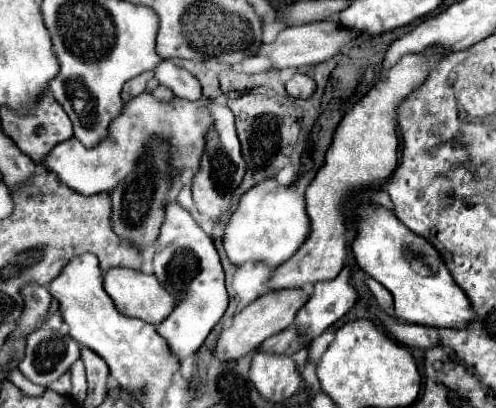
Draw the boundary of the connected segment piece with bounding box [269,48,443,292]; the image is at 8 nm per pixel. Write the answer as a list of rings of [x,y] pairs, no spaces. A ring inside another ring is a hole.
[[[427,48],[421,54],[403,56],[383,74],[379,84],[371,88],[367,96],[343,116],[341,124],[333,134],[333,142],[325,154],[325,162],[305,192],[311,234],[305,244],[275,270],[269,282],[271,290],[303,288],[305,292],[311,292],[315,282],[331,280],[341,272],[347,254],[345,204],[359,190],[389,180],[389,174],[393,174],[397,166],[399,148],[397,106],[427,80],[431,70],[441,60],[443,54],[437,48]]]

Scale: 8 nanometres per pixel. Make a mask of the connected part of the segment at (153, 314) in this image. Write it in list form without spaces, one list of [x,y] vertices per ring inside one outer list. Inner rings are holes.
[[[129,268],[109,270],[105,274],[105,290],[113,298],[115,308],[121,314],[145,320],[153,326],[161,324],[167,318],[167,314],[173,312],[173,306],[175,306],[175,298],[157,282],[155,276],[149,276],[149,274],[143,274],[143,272],[137,272],[137,270],[129,270]]]

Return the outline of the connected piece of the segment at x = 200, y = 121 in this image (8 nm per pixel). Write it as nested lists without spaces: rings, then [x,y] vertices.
[[[143,92],[125,102],[121,114],[109,126],[107,138],[103,138],[97,146],[85,148],[81,142],[77,142],[77,138],[65,140],[47,154],[43,166],[45,170],[55,172],[63,184],[77,190],[79,194],[111,194],[125,180],[125,176],[133,172],[133,166],[137,166],[149,144],[159,140],[167,144],[167,166],[171,168],[171,178],[179,174],[183,184],[191,184],[193,174],[197,174],[197,166],[201,164],[209,126],[213,126],[213,118],[209,118],[209,110],[205,110],[205,96],[195,102],[181,98],[157,102],[151,92]]]

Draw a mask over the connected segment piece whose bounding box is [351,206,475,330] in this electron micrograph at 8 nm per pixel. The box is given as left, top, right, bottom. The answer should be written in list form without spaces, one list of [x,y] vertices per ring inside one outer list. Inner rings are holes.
[[[377,206],[359,208],[357,238],[351,248],[357,264],[393,294],[397,318],[421,326],[455,330],[463,330],[473,322],[475,310],[471,310],[469,298],[451,278],[437,250],[403,226],[391,210]]]

